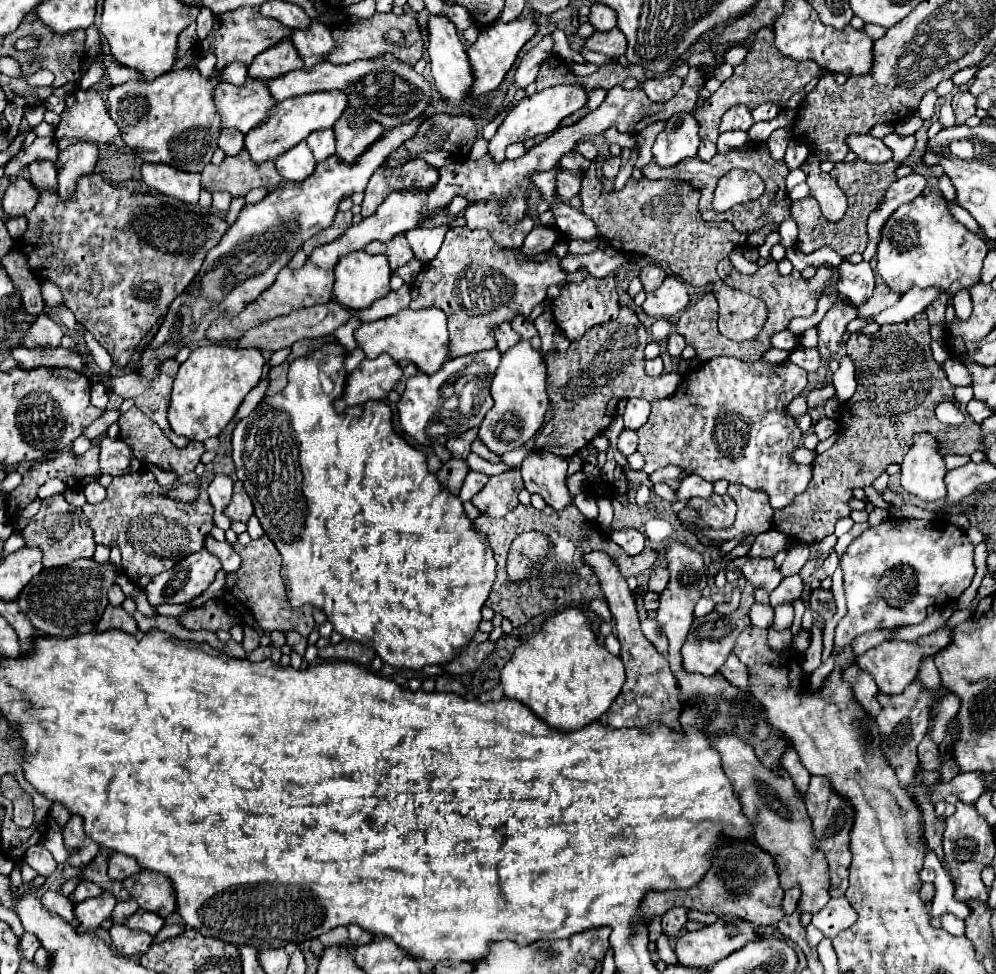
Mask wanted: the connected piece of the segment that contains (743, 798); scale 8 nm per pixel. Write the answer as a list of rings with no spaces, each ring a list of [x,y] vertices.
[[[738,735],[714,737],[712,743],[722,755],[724,771],[732,781],[734,791],[738,793],[744,815],[750,817],[754,823],[756,843],[766,853],[776,857],[782,889],[800,885],[802,897],[798,901],[798,907],[802,909],[802,913],[818,913],[830,901],[828,864],[824,861],[824,855],[814,849],[814,833],[810,829],[810,817],[804,807],[804,797],[798,795],[788,771],[766,769],[754,755],[754,749]]]

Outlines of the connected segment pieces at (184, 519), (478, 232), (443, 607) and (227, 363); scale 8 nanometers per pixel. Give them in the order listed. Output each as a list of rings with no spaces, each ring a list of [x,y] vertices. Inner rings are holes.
[[[136,471],[128,475],[114,477],[108,485],[108,495],[102,503],[82,507],[84,515],[90,521],[94,531],[94,539],[98,545],[112,547],[114,543],[120,547],[122,553],[122,569],[126,577],[144,589],[154,575],[170,569],[182,557],[196,553],[204,547],[204,539],[208,531],[214,527],[212,523],[212,505],[208,501],[206,489],[215,477],[214,473],[206,471],[200,481],[200,497],[192,505],[184,505],[180,501],[172,501],[164,497],[166,487],[162,487],[154,473],[150,471]]]
[[[454,227],[444,243],[412,283],[410,309],[440,307],[448,315],[450,357],[462,357],[496,347],[494,327],[512,321],[518,313],[528,317],[546,299],[546,289],[566,279],[558,257],[538,253],[538,257],[518,257],[516,249],[498,247],[486,229]]]
[[[324,343],[318,351],[294,359],[288,369],[288,385],[282,389],[282,393],[268,395],[246,419],[238,421],[238,425],[232,431],[232,461],[236,465],[238,479],[244,483],[246,493],[250,495],[256,517],[260,519],[260,525],[264,527],[270,541],[276,545],[276,549],[282,553],[282,575],[286,579],[286,591],[290,605],[294,609],[302,607],[304,603],[316,605],[324,609],[328,615],[328,621],[334,625],[334,631],[338,631],[342,637],[366,643],[376,649],[376,653],[382,657],[384,663],[394,667],[410,667],[410,669],[422,669],[424,665],[440,665],[450,661],[462,647],[466,647],[472,639],[472,635],[478,629],[478,623],[482,621],[480,609],[484,601],[488,599],[492,581],[496,577],[496,561],[492,555],[490,543],[474,529],[474,523],[466,517],[466,511],[462,507],[460,497],[452,495],[446,487],[442,487],[428,471],[426,455],[406,443],[394,427],[392,427],[392,409],[384,401],[366,401],[362,405],[346,407],[342,413],[336,411],[334,401],[344,393],[344,381],[346,381],[346,369],[344,369],[344,347],[336,343]]]
[[[220,345],[196,347],[180,365],[168,407],[168,423],[176,435],[192,441],[218,437],[236,415],[242,399],[258,385],[266,359],[258,349],[232,349]]]

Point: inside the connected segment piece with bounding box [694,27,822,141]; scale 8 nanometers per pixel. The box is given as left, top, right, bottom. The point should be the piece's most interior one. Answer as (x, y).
(766, 75)

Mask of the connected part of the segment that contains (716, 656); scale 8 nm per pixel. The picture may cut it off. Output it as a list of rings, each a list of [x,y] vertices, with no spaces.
[[[740,605],[734,613],[730,615],[722,615],[722,613],[708,613],[706,617],[698,617],[692,623],[692,629],[682,645],[682,667],[688,673],[700,673],[700,675],[716,675],[718,669],[722,667],[722,663],[726,661],[726,657],[732,653],[734,643],[740,635],[740,631],[744,627],[750,625],[750,617],[748,617],[748,609],[746,605]]]

